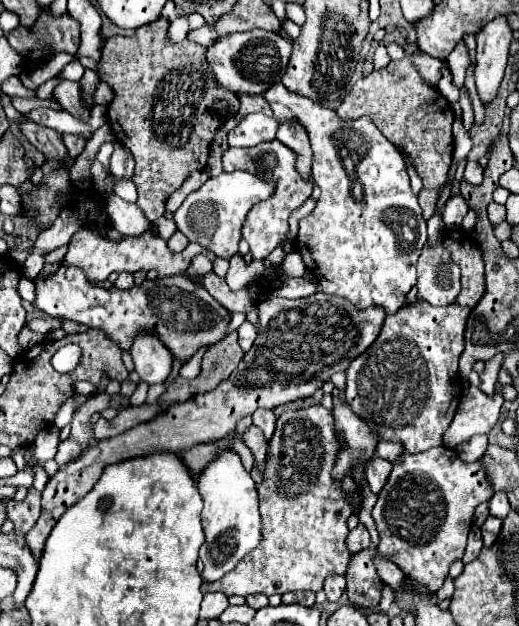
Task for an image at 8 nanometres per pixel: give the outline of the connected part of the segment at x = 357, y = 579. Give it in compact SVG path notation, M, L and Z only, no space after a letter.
M365 549L351 557L347 567L347 597L357 609L369 609L381 599L381 579L371 561L373 551Z

